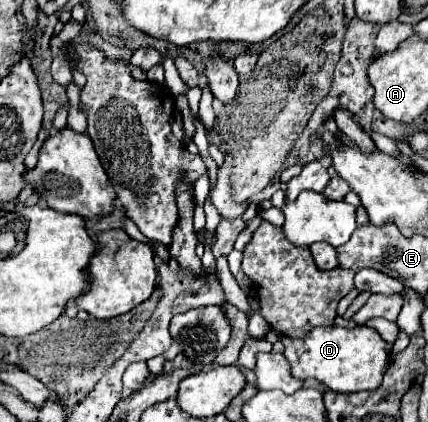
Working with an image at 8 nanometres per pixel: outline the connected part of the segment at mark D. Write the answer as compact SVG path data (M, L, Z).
M341 326L315 328L305 338L281 338L281 342L285 344L285 358L289 360L291 374L295 378L315 378L335 392L361 392L379 388L393 348L393 344L383 340L377 330L367 326L355 326L353 330Z

